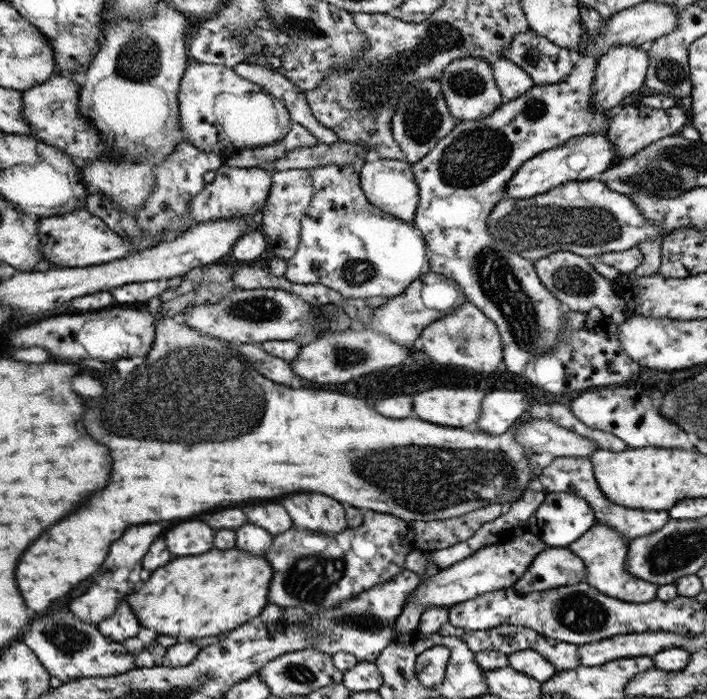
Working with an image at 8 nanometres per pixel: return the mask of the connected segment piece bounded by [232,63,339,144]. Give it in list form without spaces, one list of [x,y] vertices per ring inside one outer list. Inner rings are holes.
[[[240,63],[232,68],[238,76],[261,86],[274,98],[282,100],[292,123],[307,128],[322,144],[336,144],[339,138],[334,131],[314,119],[304,91],[278,71],[266,69],[254,63]]]

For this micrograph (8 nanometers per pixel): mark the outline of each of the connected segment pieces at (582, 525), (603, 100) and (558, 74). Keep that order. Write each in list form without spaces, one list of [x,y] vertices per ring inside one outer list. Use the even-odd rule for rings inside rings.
[[[552,492],[545,494],[545,500],[535,510],[535,514],[527,527],[530,534],[538,536],[547,547],[567,547],[580,539],[597,524],[594,509],[585,498],[568,492]]]
[[[619,45],[608,49],[597,61],[595,81],[592,85],[591,110],[599,114],[610,112],[614,114],[618,107],[623,107],[626,98],[636,94],[642,86],[645,86],[648,65],[646,46]]]
[[[536,31],[521,32],[505,50],[502,58],[524,69],[534,81],[534,86],[564,80],[574,66],[572,52],[550,43]]]

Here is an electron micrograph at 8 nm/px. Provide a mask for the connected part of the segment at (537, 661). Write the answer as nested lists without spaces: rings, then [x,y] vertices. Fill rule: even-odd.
[[[524,649],[509,654],[508,665],[541,683],[550,680],[557,672],[556,667],[534,649]]]

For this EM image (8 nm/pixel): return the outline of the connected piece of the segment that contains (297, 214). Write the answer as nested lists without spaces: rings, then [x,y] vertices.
[[[308,170],[271,171],[270,194],[262,208],[262,223],[258,228],[268,238],[268,254],[286,261],[296,255],[300,244],[302,216],[310,206],[313,196],[313,178],[309,178]]]

